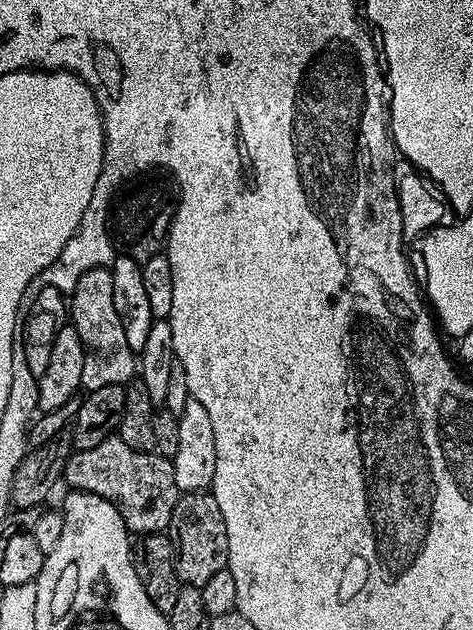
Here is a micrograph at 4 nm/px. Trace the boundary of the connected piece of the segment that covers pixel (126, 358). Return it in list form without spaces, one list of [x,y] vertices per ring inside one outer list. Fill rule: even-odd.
[[[107,267],[91,268],[78,278],[78,286],[70,293],[70,324],[78,330],[84,347],[80,387],[85,393],[102,390],[102,386],[127,385],[137,375],[138,356],[126,343],[122,318],[114,310],[114,278]]]

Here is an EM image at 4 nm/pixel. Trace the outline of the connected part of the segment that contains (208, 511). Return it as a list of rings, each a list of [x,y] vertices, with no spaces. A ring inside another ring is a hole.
[[[211,491],[186,492],[177,498],[170,525],[170,539],[174,545],[174,570],[181,585],[192,585],[199,589],[213,574],[218,574],[218,570],[228,566],[226,522]]]

